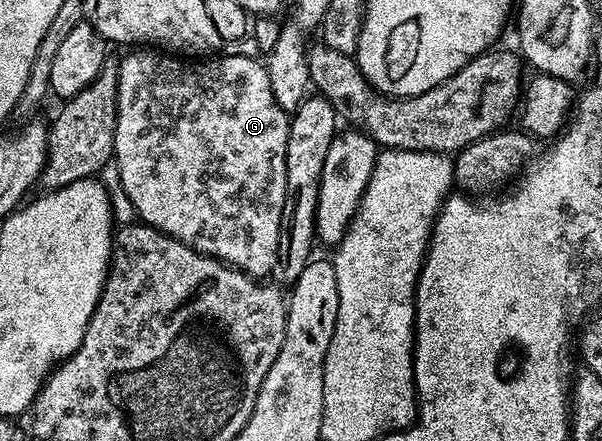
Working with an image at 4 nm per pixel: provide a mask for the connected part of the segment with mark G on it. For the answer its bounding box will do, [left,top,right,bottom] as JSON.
[115,50,289,278]

